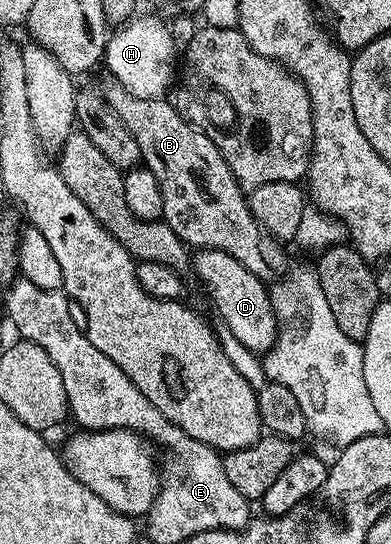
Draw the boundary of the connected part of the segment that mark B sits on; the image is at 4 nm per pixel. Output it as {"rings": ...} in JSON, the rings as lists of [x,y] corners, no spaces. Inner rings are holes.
{"rings":[[[107,77],[104,83],[101,83],[101,90],[105,101],[110,105],[112,113],[117,117],[121,117],[121,121],[125,125],[125,129],[129,129],[129,133],[137,141],[137,149],[139,150],[139,158],[142,166],[150,169],[153,177],[157,177],[157,185],[161,185],[161,205],[163,206],[162,222],[169,225],[169,229],[173,229],[173,233],[177,233],[177,237],[181,237],[181,241],[187,244],[191,249],[221,249],[221,253],[229,253],[233,257],[237,257],[237,261],[241,261],[241,265],[245,265],[245,269],[249,269],[249,273],[253,273],[257,278],[264,281],[274,281],[288,270],[287,263],[287,247],[276,239],[267,230],[264,230],[262,224],[255,219],[248,203],[248,196],[245,194],[244,188],[233,177],[233,173],[229,169],[229,165],[225,161],[225,157],[221,157],[221,153],[217,149],[217,145],[213,145],[213,141],[209,141],[209,137],[205,137],[205,133],[201,133],[193,126],[187,123],[185,117],[181,117],[181,113],[177,110],[174,102],[168,101],[166,98],[150,99],[149,97],[137,97],[129,92],[118,82],[118,80]]]}

